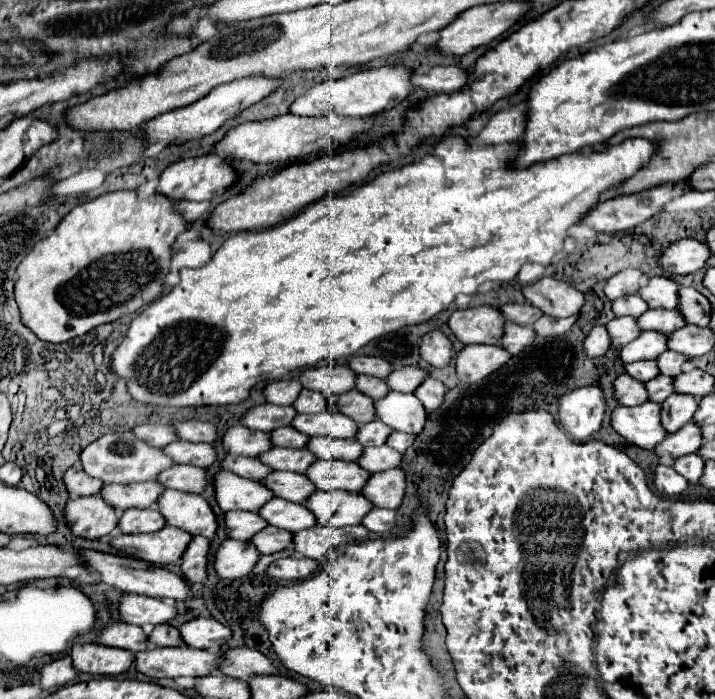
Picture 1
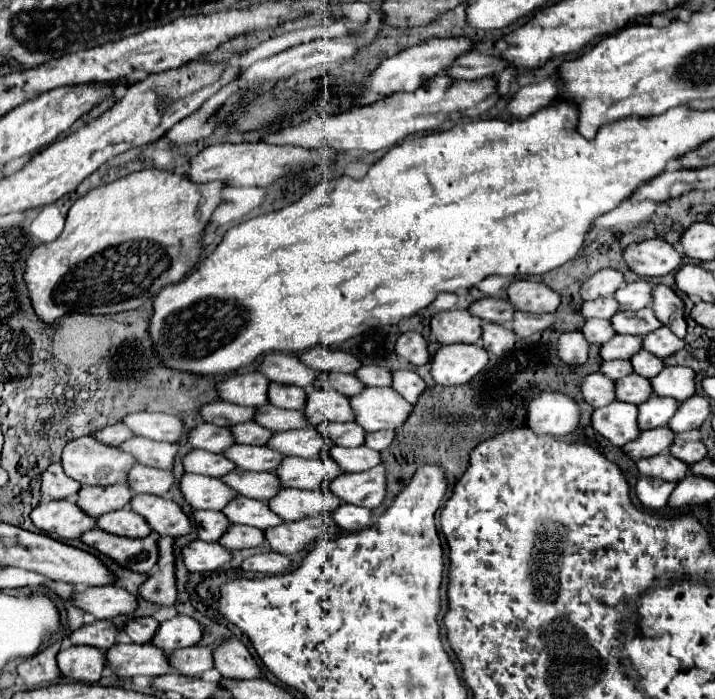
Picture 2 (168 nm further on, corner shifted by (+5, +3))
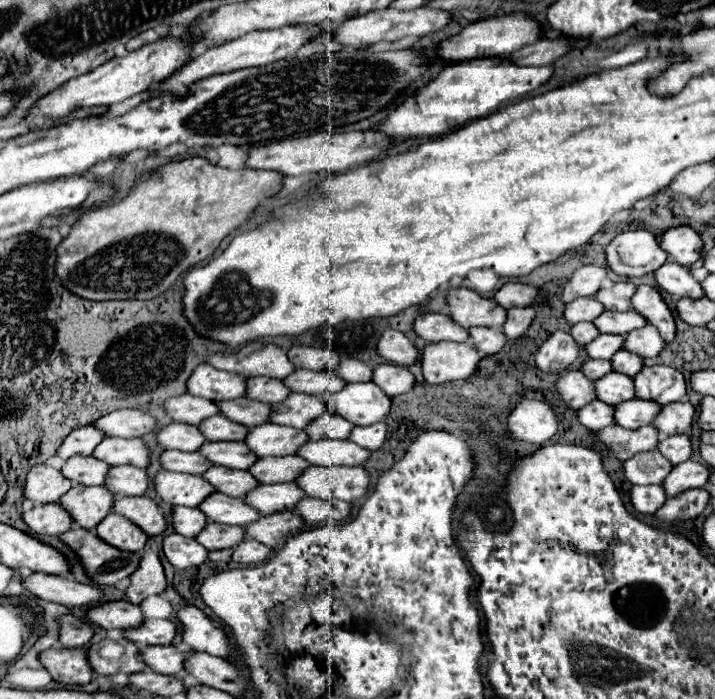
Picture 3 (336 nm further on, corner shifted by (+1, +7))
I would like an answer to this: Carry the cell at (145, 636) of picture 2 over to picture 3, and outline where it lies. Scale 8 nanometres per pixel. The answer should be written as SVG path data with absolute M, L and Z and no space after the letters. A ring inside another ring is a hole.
M108 601L108 603L98 603L90 607L84 615L84 619L102 629L132 629L138 627L144 617L138 605L132 605L130 601Z

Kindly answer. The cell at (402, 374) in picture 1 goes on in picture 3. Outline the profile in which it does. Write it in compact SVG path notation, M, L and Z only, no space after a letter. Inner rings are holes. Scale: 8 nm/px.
M354 357L340 359L340 365L332 373L336 373L336 377L344 379L346 383L360 383L372 379L372 367L368 367L364 361Z

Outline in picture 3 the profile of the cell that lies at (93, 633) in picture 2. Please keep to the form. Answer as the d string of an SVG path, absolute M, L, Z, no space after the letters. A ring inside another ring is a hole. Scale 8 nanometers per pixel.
M62 615L62 617L58 617L58 627L60 627L58 641L66 649L84 647L92 639L92 625L84 623L84 619L80 619L80 617Z

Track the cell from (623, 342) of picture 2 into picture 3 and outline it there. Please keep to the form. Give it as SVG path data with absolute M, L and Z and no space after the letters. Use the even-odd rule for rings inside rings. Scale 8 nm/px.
M598 335L594 341L584 345L590 359L610 359L618 349L622 349L620 335Z

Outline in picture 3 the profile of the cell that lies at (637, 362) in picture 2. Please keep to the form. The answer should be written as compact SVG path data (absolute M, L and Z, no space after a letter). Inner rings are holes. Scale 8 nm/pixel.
M624 349L616 351L610 361L612 361L612 371L624 373L624 375L628 375L628 377L634 377L634 375L644 367L644 363L642 363L642 359L640 359L638 355L626 353Z

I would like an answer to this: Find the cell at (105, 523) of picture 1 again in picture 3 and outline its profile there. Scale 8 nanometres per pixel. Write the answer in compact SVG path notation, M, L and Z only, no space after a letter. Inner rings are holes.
M60 503L34 505L30 511L22 513L22 519L34 535L60 535L72 527L72 517Z

